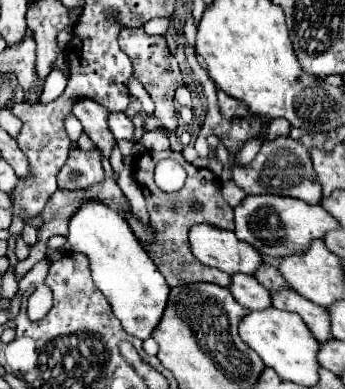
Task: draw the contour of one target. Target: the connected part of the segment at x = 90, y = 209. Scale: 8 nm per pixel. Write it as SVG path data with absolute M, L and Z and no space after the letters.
M95 200L85 202L69 222L65 248L85 252L89 256L93 282L111 304L111 310L121 320L125 332L133 334L139 340L151 338L167 306L169 286L153 260L143 250L141 242L135 238L125 218L105 204L99 204Z

